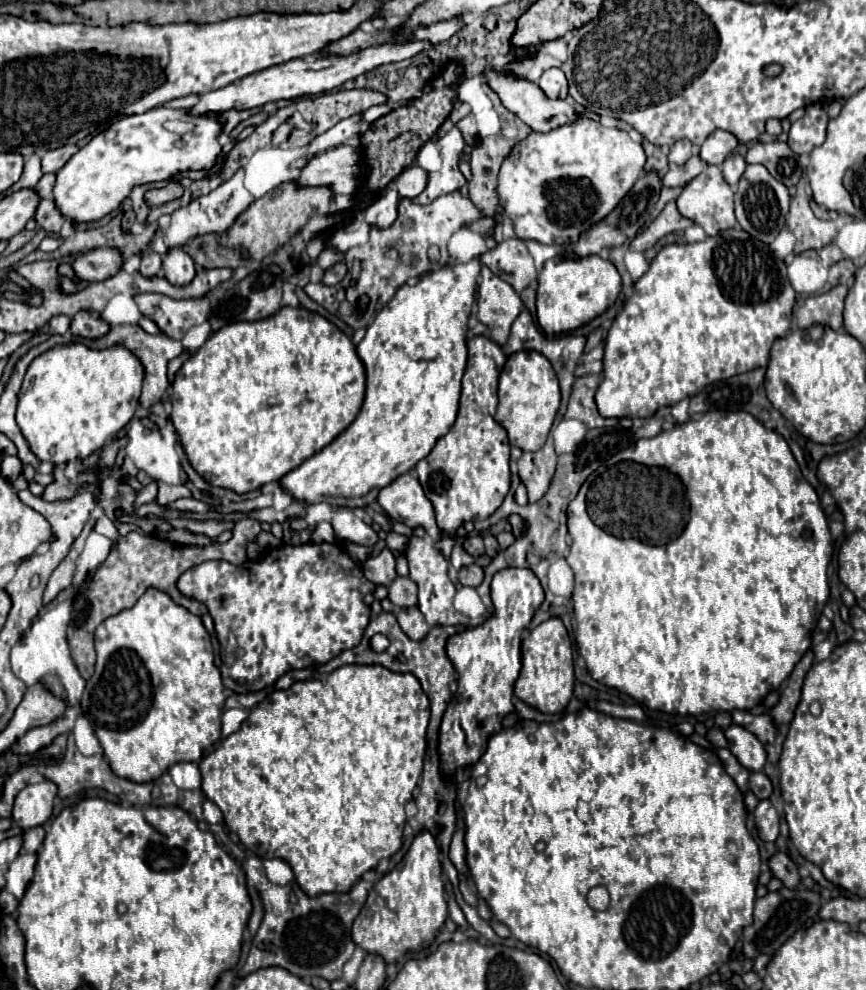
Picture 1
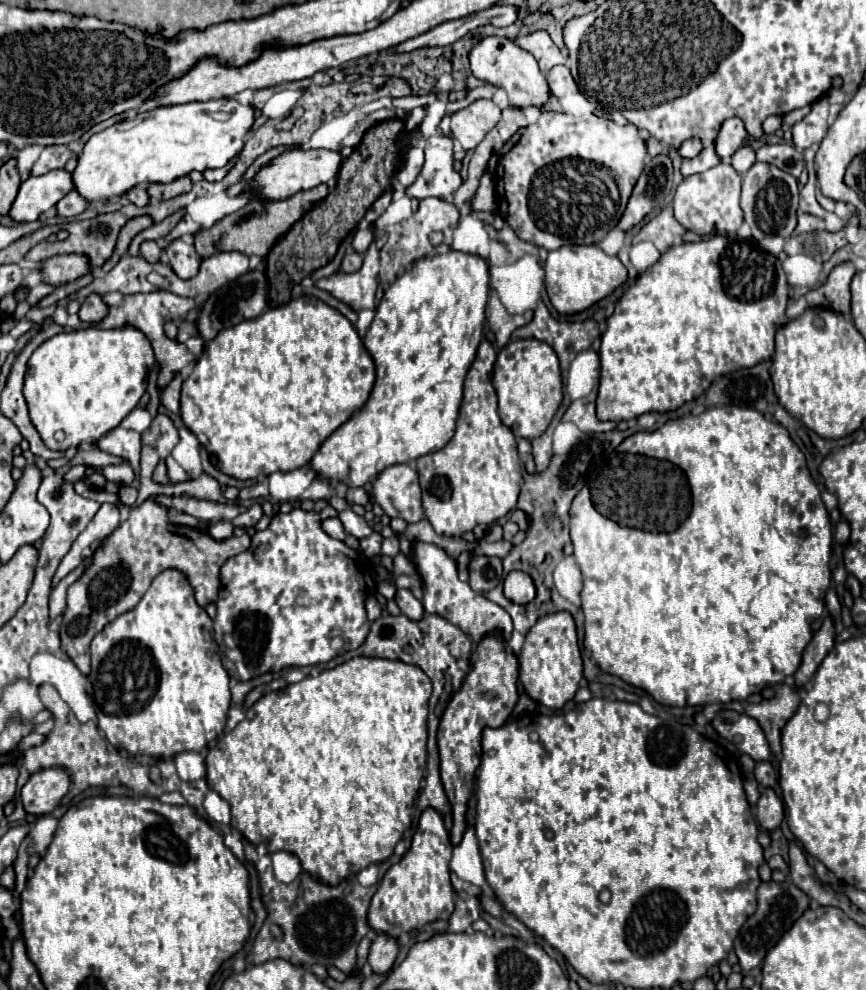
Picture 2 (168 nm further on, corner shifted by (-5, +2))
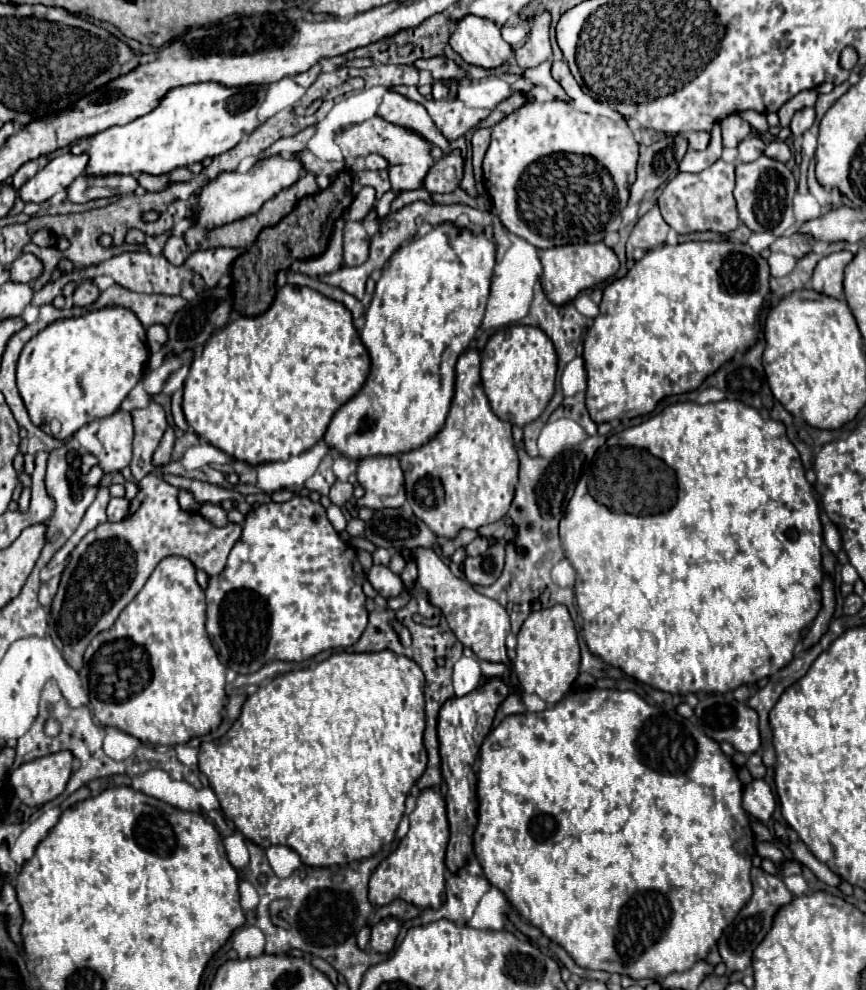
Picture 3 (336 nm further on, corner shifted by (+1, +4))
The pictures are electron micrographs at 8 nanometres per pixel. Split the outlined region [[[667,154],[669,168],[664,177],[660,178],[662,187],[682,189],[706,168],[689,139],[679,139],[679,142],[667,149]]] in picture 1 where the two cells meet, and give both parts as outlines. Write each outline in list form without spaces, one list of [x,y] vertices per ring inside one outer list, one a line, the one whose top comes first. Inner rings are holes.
[[[679,139],[679,142],[675,142],[671,148],[667,149],[668,164],[669,166],[684,165],[695,152],[695,146],[689,139]]]
[[[695,152],[684,165],[669,166],[667,173],[663,178],[660,178],[662,187],[679,187],[682,189],[684,185],[687,185],[697,175],[701,174],[705,168],[705,162]]]

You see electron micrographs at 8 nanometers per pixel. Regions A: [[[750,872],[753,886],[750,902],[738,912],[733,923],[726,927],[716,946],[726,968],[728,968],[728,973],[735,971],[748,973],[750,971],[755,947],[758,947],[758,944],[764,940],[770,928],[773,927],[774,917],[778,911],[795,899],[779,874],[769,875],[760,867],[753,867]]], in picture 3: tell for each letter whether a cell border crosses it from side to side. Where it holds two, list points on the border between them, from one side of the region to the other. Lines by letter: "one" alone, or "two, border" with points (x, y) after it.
A: one

